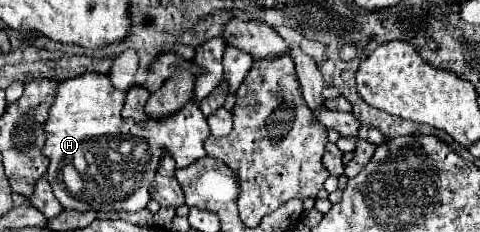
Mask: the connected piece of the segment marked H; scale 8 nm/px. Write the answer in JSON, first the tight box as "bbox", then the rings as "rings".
{"bbox":[44,38,226,212],"rings":[[[212,38],[196,46],[196,56],[192,58],[192,62],[200,66],[194,86],[196,98],[192,98],[188,106],[182,106],[178,114],[172,114],[172,118],[152,122],[152,118],[146,116],[144,126],[132,122],[132,118],[122,118],[122,90],[116,90],[102,74],[84,72],[60,84],[44,128],[44,154],[50,158],[46,180],[58,202],[78,212],[140,212],[150,200],[148,188],[164,154],[170,154],[178,168],[186,168],[204,158],[204,142],[210,136],[210,128],[206,116],[200,112],[200,100],[204,100],[222,80],[224,50],[226,42],[222,38]]]}

